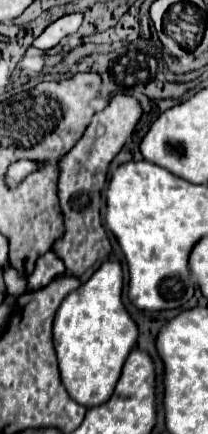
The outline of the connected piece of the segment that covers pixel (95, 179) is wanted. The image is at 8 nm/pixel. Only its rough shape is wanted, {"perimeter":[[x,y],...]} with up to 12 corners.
{"perimeter":[[132,95],[94,115],[60,165],[66,233],[80,277],[112,253],[100,219],[112,159],[142,119]]}

